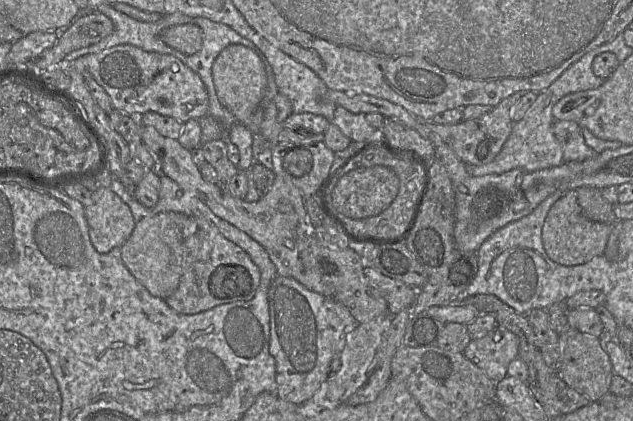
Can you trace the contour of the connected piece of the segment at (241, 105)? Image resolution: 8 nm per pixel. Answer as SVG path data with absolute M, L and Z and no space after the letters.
M243 45L227 46L212 65L212 76L220 103L253 134L260 134L262 99L265 97L266 73L257 53Z

